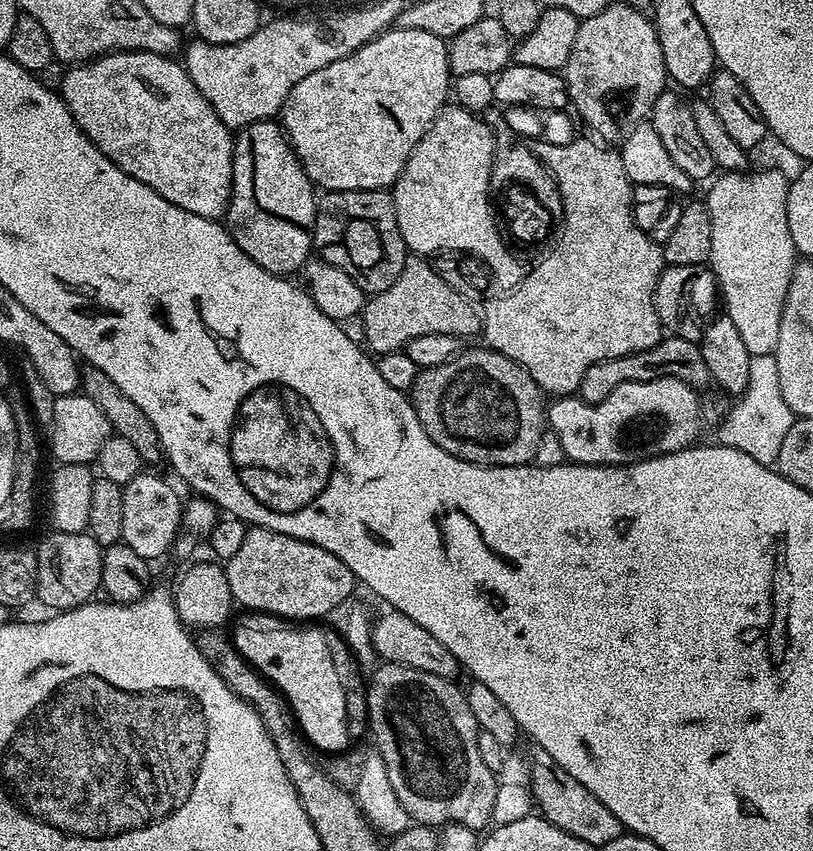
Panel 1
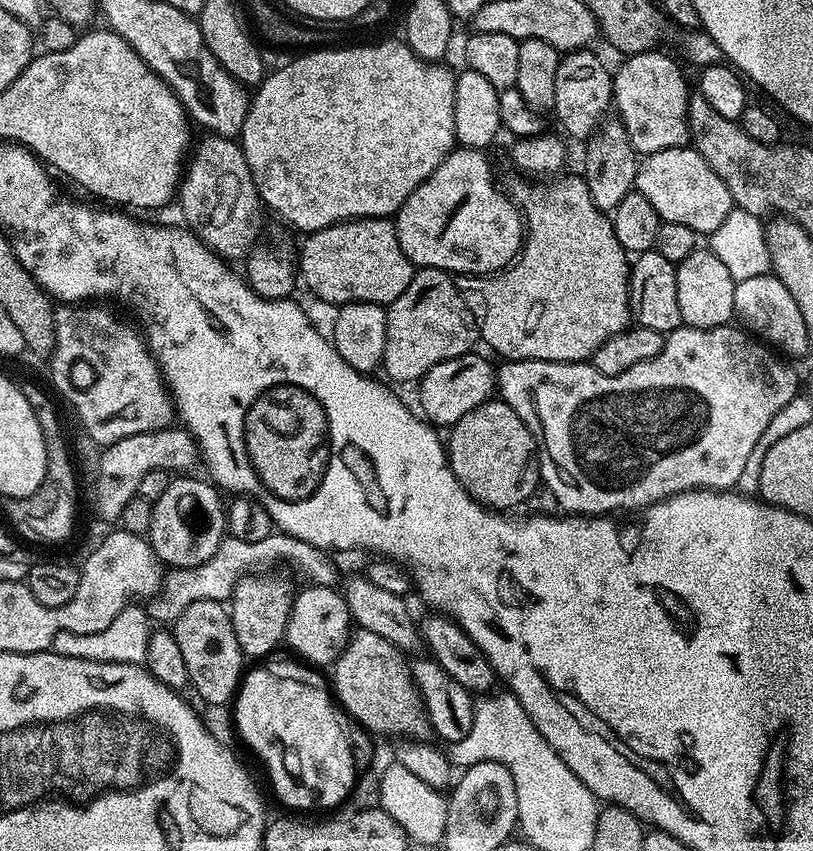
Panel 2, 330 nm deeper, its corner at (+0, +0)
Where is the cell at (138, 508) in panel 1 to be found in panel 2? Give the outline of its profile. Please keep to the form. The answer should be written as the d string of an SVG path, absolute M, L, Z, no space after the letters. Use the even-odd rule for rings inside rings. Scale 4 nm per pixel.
M176 478L166 486L166 494L152 506L147 541L161 565L169 569L202 566L213 557L226 537L226 504L221 493L207 479Z

